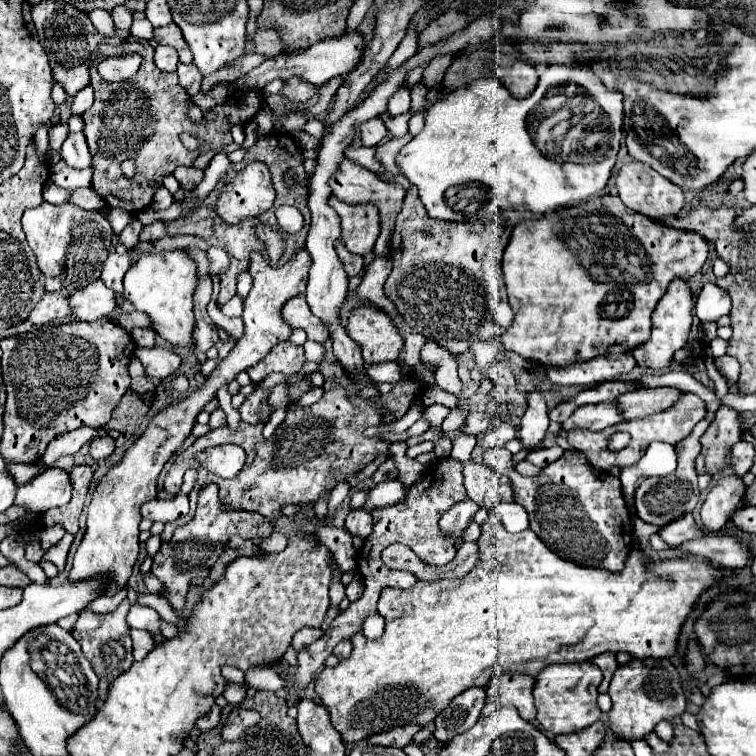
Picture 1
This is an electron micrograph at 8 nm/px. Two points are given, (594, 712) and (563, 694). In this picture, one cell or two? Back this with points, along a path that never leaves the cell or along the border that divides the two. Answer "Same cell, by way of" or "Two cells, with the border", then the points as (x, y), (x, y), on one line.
Same cell, by way of (593, 708), (584, 708)

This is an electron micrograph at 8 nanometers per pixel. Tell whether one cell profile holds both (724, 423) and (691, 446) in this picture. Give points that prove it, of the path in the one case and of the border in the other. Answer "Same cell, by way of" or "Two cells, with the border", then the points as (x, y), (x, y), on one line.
Two cells, with the border (698, 475), (696, 459), (702, 450), (700, 439), (711, 425), (711, 422), (713, 422), (715, 414)

